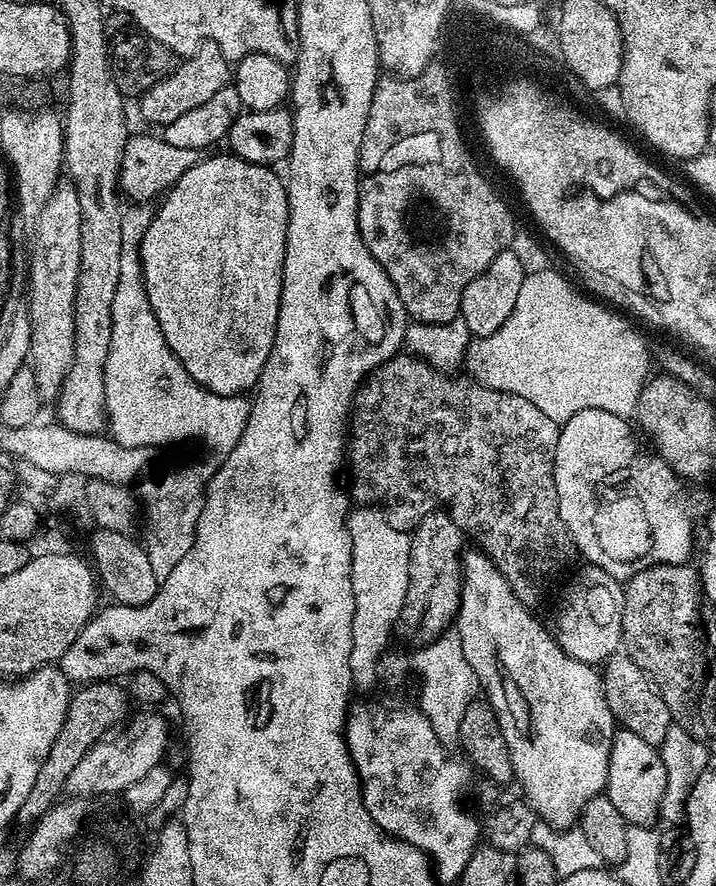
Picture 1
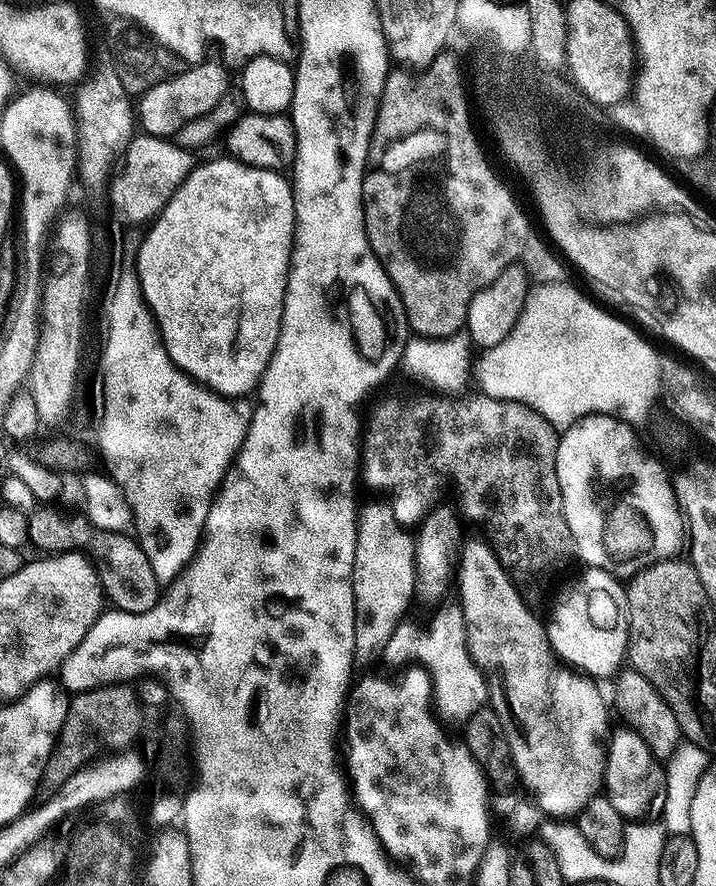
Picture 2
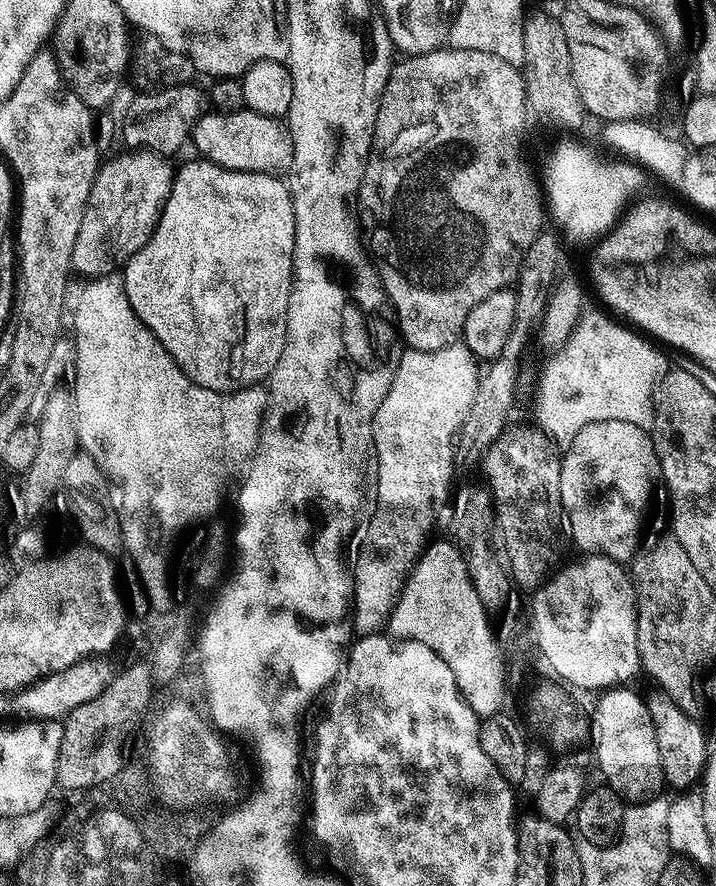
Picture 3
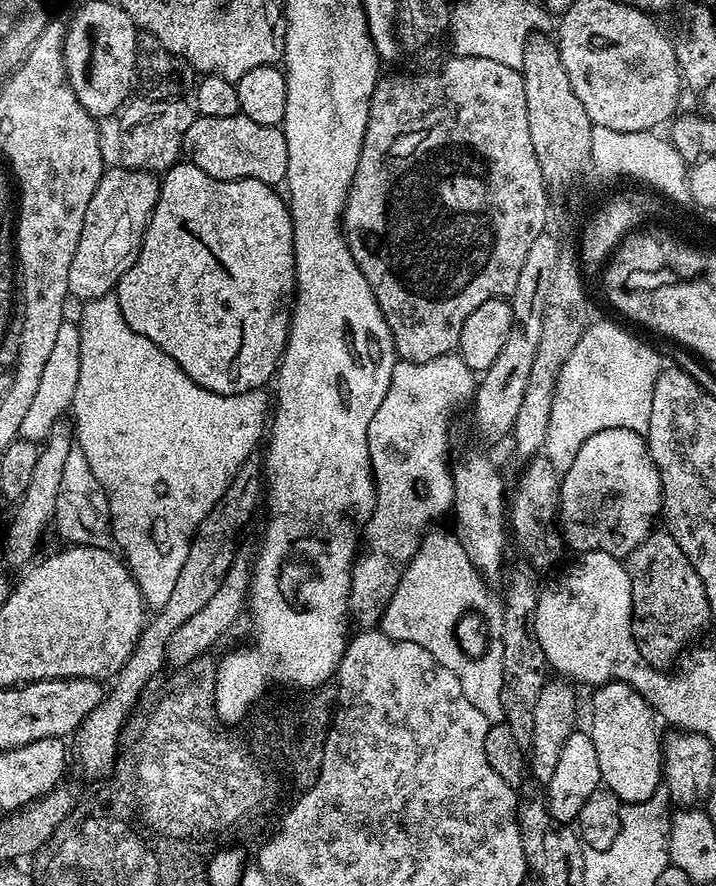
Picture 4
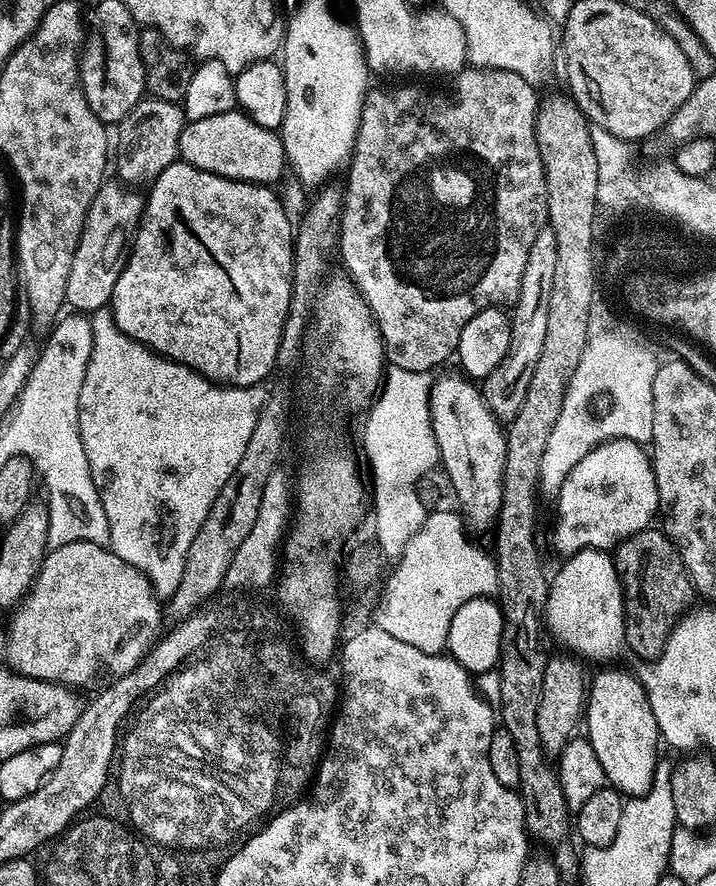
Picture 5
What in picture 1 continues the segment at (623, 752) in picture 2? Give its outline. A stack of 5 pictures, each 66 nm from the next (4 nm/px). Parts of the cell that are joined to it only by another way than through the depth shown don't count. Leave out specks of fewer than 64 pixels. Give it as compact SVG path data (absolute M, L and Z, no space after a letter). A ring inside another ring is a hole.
M617 731L612 737L610 750L610 770L608 771L608 787L606 794L618 814L632 826L648 826L652 819L660 816L660 803L667 786L667 767L664 765L657 745L642 742L638 734Z

